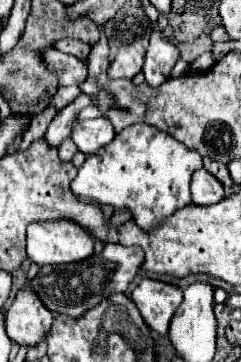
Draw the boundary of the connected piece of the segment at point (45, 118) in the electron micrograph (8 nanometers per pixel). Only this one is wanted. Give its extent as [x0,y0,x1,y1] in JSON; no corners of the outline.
[20,106,56,150]

